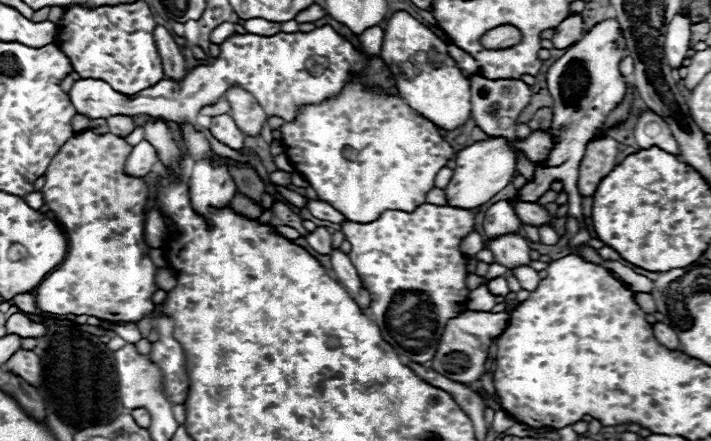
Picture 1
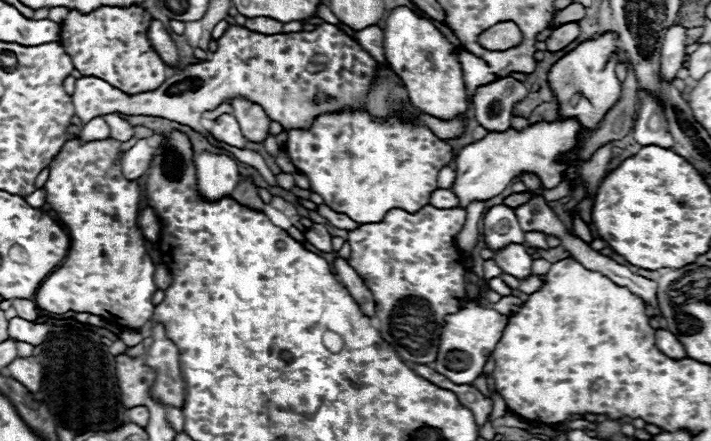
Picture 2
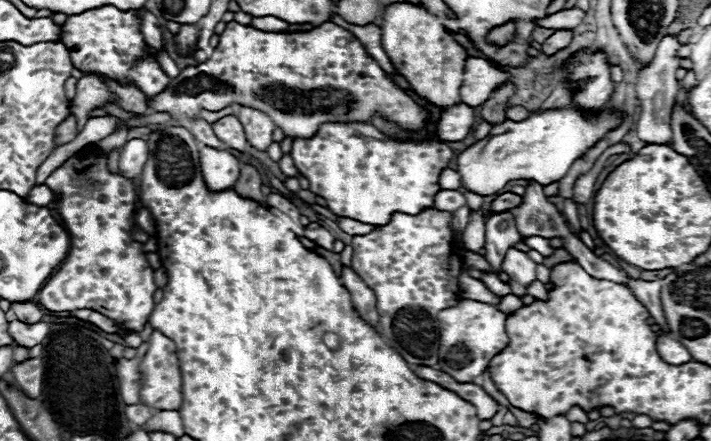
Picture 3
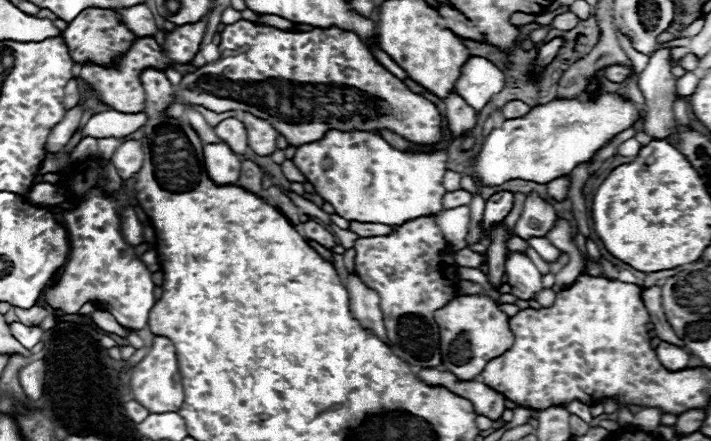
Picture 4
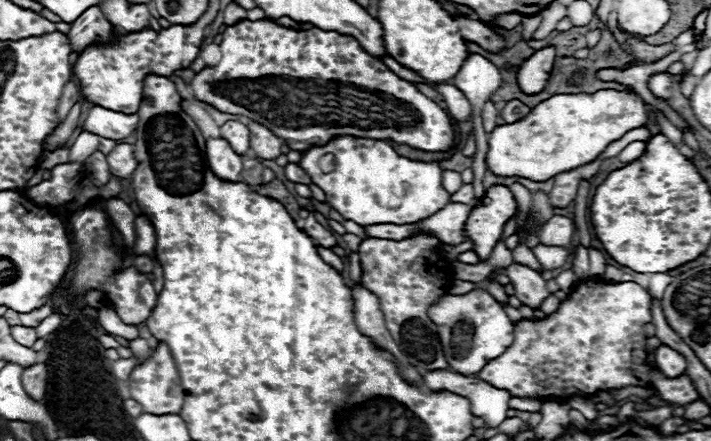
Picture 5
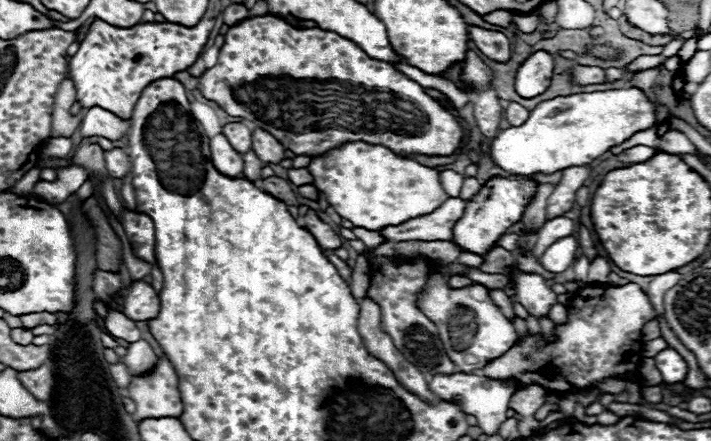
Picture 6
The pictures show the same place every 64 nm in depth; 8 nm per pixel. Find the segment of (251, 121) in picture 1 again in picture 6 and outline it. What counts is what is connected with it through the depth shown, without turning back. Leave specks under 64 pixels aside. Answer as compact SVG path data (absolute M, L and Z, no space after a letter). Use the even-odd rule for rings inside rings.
M262 128L252 130L252 150L262 162L278 164L284 158L284 146Z

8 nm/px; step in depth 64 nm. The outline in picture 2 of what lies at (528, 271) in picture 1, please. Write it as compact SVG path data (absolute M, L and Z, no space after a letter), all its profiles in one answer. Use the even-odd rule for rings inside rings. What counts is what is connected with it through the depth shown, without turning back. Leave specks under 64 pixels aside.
M530 274L528 278L520 280L520 290L526 292L526 294L532 294L532 292L540 290L540 286L542 286L542 278L536 276L536 274Z

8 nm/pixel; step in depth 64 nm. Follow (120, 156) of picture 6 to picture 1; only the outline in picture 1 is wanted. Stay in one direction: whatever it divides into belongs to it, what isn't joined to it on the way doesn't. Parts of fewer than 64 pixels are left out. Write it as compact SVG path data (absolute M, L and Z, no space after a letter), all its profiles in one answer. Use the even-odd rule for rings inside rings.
M142 140L134 146L132 154L128 156L126 172L132 176L146 176L148 172L152 172L156 162L158 162L158 154L156 154L154 146L150 142Z

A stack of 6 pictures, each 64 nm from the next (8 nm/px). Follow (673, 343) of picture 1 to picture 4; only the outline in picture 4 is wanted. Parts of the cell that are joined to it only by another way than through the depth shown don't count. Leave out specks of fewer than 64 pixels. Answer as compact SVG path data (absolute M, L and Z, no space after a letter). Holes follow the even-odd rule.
M660 342L660 344L656 346L656 354L658 354L660 362L662 362L668 370L682 370L682 368L688 366L688 362L690 362L690 358L692 358L684 348L674 346L674 344L670 344L670 342Z

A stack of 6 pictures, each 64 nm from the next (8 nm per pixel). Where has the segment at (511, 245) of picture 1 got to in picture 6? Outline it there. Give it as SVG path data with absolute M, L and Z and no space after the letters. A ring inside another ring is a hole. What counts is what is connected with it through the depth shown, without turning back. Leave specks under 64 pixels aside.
M522 270L512 272L510 278L516 282L514 300L520 302L530 314L546 316L550 306L556 302L556 294L550 290L546 280L538 274L530 274Z

